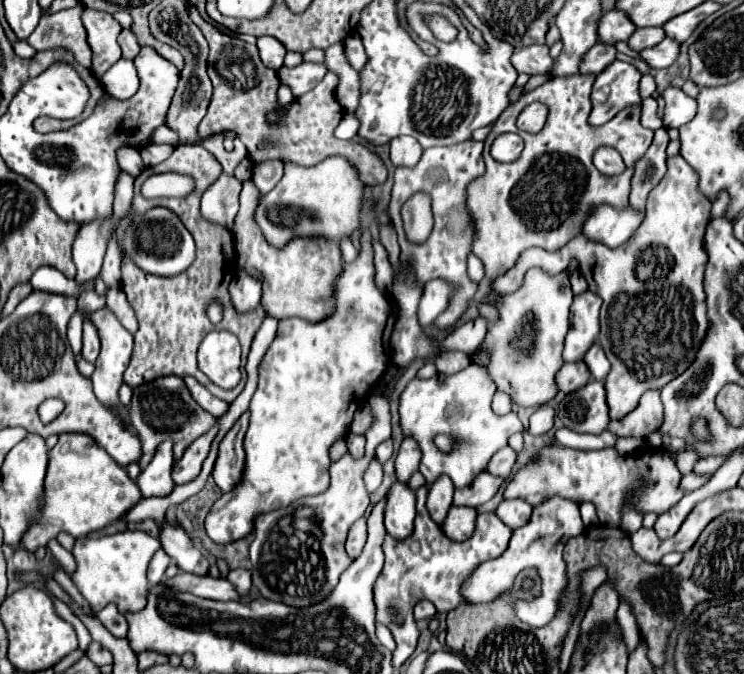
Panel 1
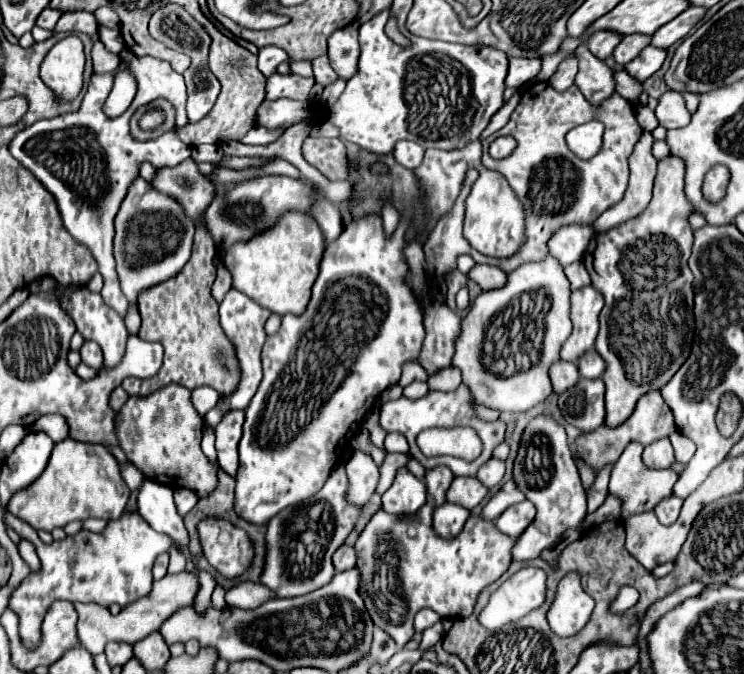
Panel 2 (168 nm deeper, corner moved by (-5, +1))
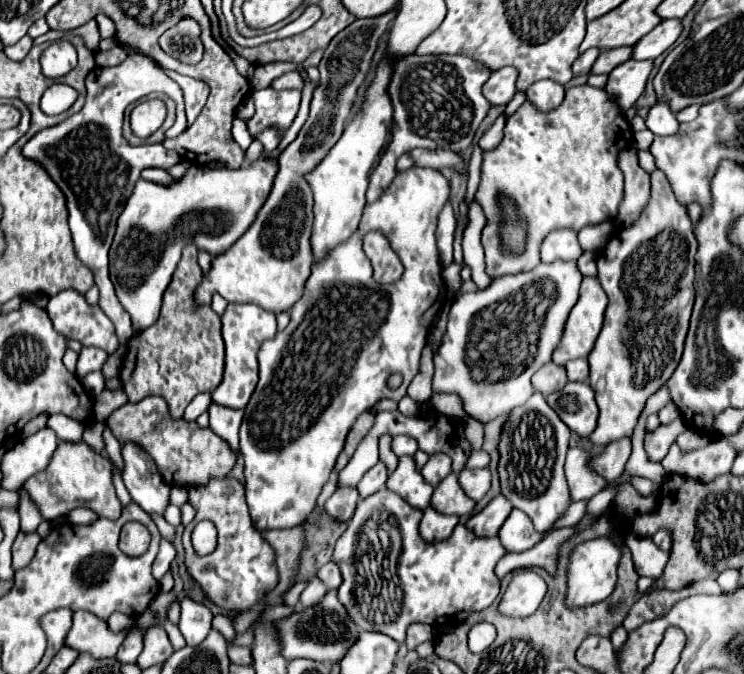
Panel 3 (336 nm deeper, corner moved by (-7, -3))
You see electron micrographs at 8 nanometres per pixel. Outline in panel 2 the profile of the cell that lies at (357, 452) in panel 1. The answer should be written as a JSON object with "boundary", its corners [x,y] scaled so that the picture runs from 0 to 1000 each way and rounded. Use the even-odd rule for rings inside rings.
{"boundary":[[[476,671],[465,685],[465,703],[470,712],[468,742],[476,748],[497,745],[503,724],[508,721],[508,691],[489,671]]]}

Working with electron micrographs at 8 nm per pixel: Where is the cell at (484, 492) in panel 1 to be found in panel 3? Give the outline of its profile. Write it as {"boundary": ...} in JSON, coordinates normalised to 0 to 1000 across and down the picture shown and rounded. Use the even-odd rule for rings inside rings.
{"boundary":[[[602,703],[583,727],[578,751],[591,760],[591,763],[613,763],[613,766],[626,766],[637,754],[637,742],[624,736],[618,727],[613,703]]]}

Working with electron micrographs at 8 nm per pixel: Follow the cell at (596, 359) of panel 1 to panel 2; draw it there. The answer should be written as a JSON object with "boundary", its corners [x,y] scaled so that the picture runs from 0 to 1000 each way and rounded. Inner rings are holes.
{"boundary":[[[793,519],[785,528],[780,528],[777,549],[782,561],[809,561],[809,552],[815,549],[815,537],[804,528],[801,519]]]}

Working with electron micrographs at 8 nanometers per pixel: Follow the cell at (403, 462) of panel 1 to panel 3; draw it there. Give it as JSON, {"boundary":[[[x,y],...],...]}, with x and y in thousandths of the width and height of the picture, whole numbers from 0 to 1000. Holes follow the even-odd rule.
{"boundary":[[[508,685],[505,691],[500,691],[500,694],[487,706],[487,712],[484,712],[484,718],[481,718],[478,724],[481,724],[487,739],[495,737],[503,733],[505,727],[516,724],[519,709],[522,709],[522,697],[519,697],[519,691],[516,691],[513,685]]]}

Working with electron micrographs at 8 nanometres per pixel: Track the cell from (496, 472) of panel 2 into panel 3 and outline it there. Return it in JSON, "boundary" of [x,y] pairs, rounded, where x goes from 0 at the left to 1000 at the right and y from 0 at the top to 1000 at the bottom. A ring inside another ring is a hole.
{"boundary":[[[653,694],[648,697],[624,697],[616,703],[616,715],[626,736],[632,736],[637,745],[642,745],[659,724],[659,700]]]}

